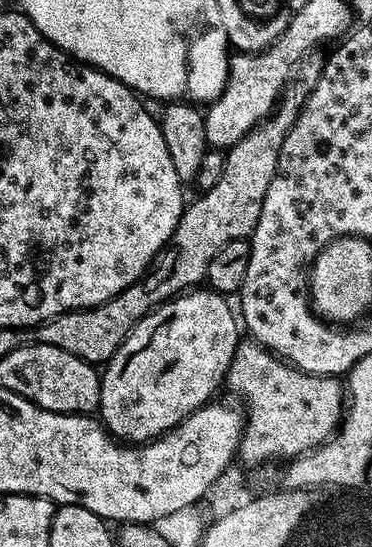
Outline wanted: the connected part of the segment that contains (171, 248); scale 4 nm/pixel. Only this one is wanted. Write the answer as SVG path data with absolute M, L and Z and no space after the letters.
M312 52L291 71L277 109L267 121L253 127L244 138L237 140L237 144L229 147L221 180L217 180L213 188L200 193L200 198L184 209L169 245L138 282L99 306L71 310L42 322L34 327L34 341L56 346L92 364L105 364L147 313L171 298L198 287L206 279L209 260L213 260L213 256L217 256L229 240L250 239L257 228L257 220L261 220L261 204L265 204L265 192L269 192L269 184L279 167L285 136L289 128L293 128L297 116L301 116L313 88L317 88L324 61L322 53Z

